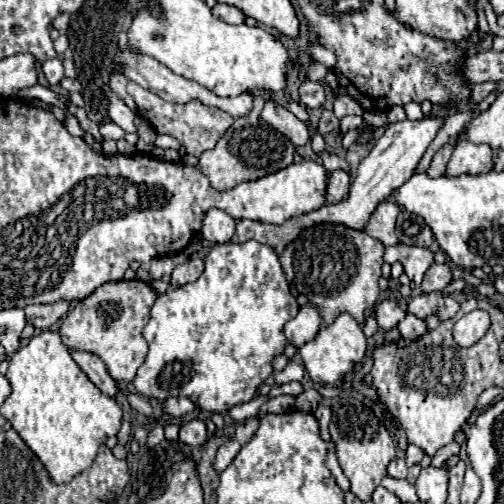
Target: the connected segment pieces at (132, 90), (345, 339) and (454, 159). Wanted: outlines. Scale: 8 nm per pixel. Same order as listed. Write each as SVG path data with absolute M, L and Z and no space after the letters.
M128 81L128 93L136 103L138 115L146 117L146 121L152 123L156 133L166 133L166 135L172 135L174 139L178 139L186 147L188 155L200 157L204 151L214 149L218 139L234 123L234 119L228 113L224 113L224 111L220 111L216 107L208 107L208 105L204 105L200 101L188 101L186 105L169 105L168 102L160 99L156 93L142 89L134 81Z
M340 313L334 323L322 327L316 337L300 347L302 363L312 377L314 383L336 383L342 375L350 373L356 363L360 363L366 355L366 335L360 323L350 313Z
M466 139L456 141L454 153L448 161L446 175L462 175L462 173L488 173L492 171L492 151L488 145L470 143Z

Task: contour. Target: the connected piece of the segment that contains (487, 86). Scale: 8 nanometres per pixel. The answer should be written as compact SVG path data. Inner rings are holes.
M478 83L478 85L472 87L472 99L470 99L470 101L480 103L480 101L484 101L492 91L498 91L498 89L500 89L498 83Z

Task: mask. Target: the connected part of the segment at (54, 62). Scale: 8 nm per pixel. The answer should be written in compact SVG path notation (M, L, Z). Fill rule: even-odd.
M58 57L44 61L42 71L44 71L50 85L58 85L64 79L64 67L62 67L62 61Z

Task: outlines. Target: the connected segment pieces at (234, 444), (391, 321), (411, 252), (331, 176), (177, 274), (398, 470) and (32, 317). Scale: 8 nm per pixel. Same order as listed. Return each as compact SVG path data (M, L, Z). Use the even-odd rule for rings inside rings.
M236 439L226 441L226 443L218 449L218 453L216 453L216 457L214 457L214 469L216 469L218 473L222 473L222 471L232 463L232 459L236 457L238 451L240 451L240 443L238 443Z
M384 299L376 305L376 321L380 329L394 329L398 325L398 321L402 321L406 317L406 313L390 299Z
M404 243L390 245L386 247L386 253L384 253L384 261L390 265L398 261L404 267L404 273L408 275L408 279L414 281L416 285L422 281L424 273L434 263L432 257L434 253L430 249L416 247L416 245L404 245Z
M342 169L328 173L328 185L326 185L326 203L338 203L348 195L350 179L348 173Z
M192 255L186 263L182 265L176 265L174 271L172 271L172 279L170 279L170 285L172 287L182 287L186 283L192 283L200 277L200 273L204 271L204 261L200 255Z
M398 455L398 457L394 457L390 461L388 475L392 475L392 477L406 477L408 475L408 465L406 465L406 461L404 461L402 455Z
M56 301L52 305L26 305L26 321L36 329L48 329L56 321L60 321L70 309L68 301Z

